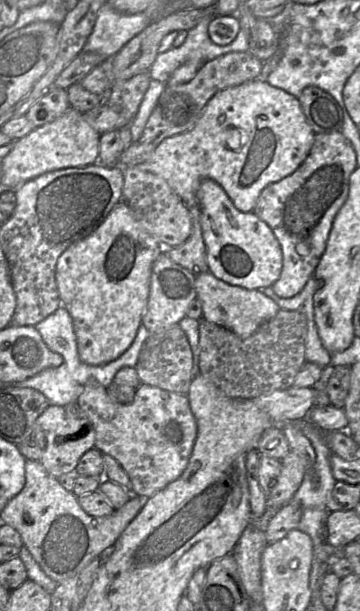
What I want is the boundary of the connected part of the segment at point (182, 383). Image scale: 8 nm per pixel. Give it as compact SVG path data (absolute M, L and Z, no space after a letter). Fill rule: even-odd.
M176 324L150 334L140 350L135 369L141 383L187 395L193 380L193 354L188 338L180 326Z

